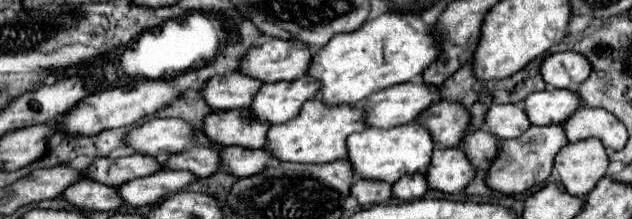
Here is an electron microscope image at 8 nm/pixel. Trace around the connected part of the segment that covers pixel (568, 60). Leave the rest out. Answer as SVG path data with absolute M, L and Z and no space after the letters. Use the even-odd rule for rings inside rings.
M562 51L546 55L540 65L540 75L546 85L556 89L572 89L584 83L590 75L590 65L586 57L574 51Z

